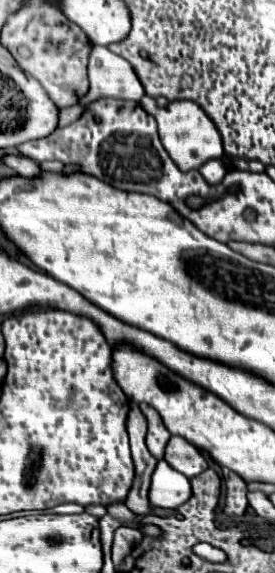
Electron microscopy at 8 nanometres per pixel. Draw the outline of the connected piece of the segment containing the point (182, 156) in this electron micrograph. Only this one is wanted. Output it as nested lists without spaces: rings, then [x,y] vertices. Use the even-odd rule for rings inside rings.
[[[143,96],[141,106],[155,118],[159,126],[161,142],[181,170],[187,172],[187,170],[199,168],[201,162],[215,158],[215,136],[221,136],[221,134],[217,126],[213,124],[213,120],[205,114],[205,110],[201,110],[195,102],[175,100],[175,102],[169,102],[165,108],[159,108],[151,96]]]

